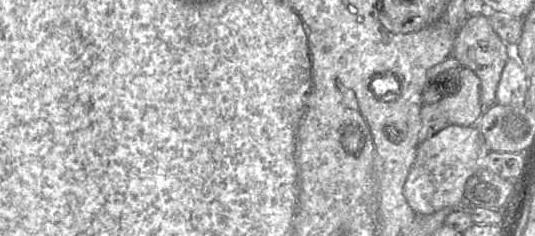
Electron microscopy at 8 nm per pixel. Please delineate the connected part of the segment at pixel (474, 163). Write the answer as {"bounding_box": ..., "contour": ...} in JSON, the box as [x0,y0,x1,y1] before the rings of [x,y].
{"bounding_box":[404,124,490,215],"contour":[[[449,124],[419,144],[415,161],[404,185],[404,195],[416,215],[433,214],[443,208],[464,204],[464,188],[470,176],[484,167],[490,150],[475,126]]]}

